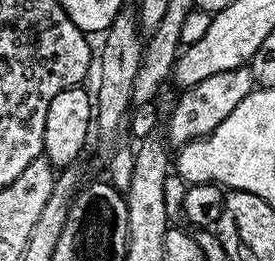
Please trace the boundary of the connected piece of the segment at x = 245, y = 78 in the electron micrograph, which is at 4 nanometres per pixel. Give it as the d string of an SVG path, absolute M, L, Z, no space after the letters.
M240 66L231 72L219 72L215 76L207 76L207 80L199 80L199 84L184 87L169 114L168 145L180 148L196 138L204 138L215 132L215 128L219 128L219 124L223 124L223 120L227 120L227 116L231 116L235 107L254 89L253 71L249 66Z

